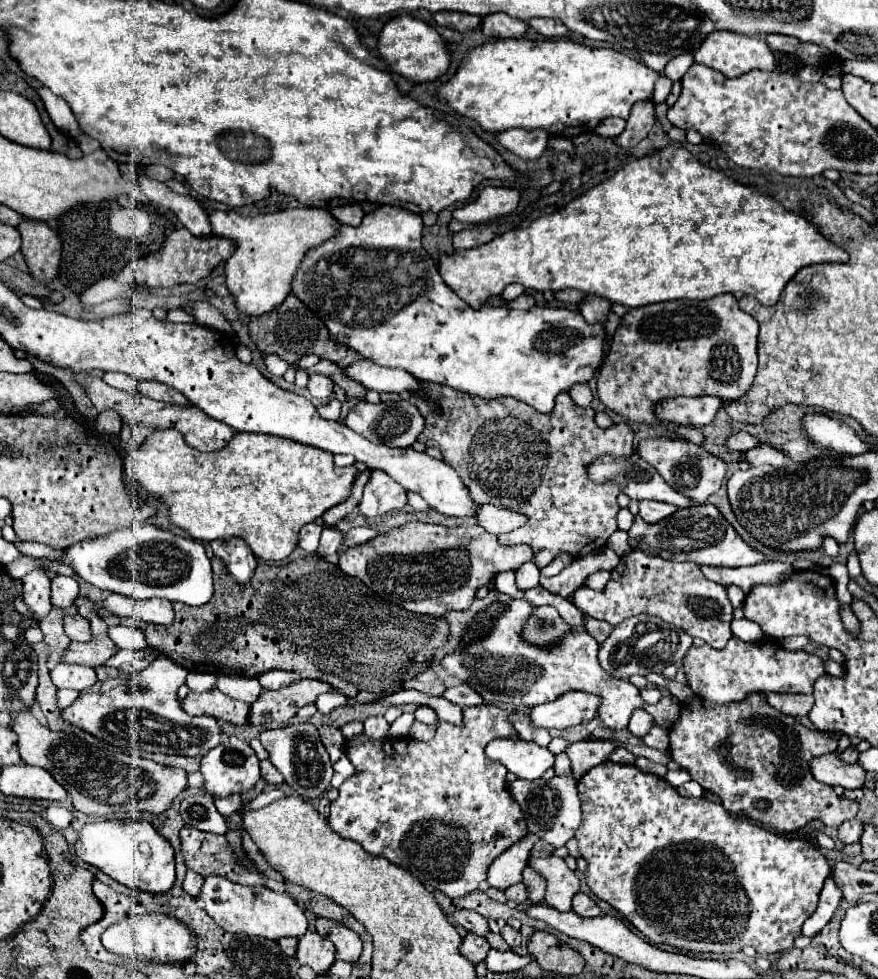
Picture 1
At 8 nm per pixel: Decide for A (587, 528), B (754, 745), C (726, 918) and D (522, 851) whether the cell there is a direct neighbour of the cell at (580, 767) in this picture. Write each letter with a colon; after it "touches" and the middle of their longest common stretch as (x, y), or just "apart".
A: apart
B: apart
C: touches (591, 768)
D: apart

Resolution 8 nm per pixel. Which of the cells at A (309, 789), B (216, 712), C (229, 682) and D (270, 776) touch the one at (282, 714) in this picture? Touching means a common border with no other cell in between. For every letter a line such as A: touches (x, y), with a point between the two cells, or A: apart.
A: touches (285, 724)
B: touches (248, 713)
C: touches (258, 697)
D: apart

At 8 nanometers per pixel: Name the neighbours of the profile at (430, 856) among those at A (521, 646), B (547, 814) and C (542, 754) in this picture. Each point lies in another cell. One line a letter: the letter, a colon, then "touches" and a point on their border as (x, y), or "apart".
A: touches (491, 704)
B: touches (518, 806)
C: touches (492, 759)

